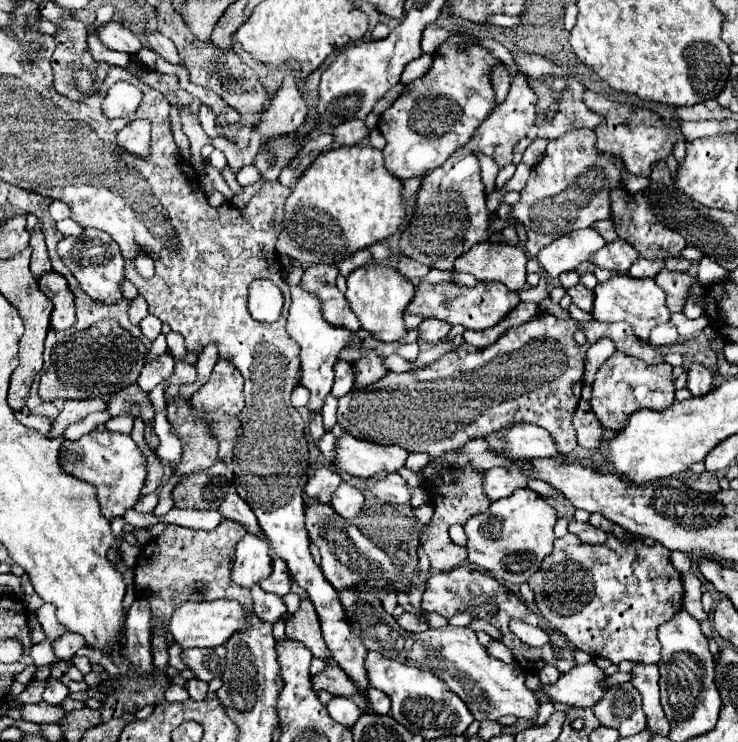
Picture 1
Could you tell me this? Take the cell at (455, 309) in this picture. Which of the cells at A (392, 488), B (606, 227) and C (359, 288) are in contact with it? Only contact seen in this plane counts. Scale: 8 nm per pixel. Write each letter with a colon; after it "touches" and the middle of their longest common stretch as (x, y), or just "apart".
A: apart
B: apart
C: touches (411, 298)

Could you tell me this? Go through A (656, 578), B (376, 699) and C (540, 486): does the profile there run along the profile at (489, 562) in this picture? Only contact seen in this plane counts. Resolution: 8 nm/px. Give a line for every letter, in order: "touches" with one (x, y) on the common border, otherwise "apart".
A: touches (542, 559)
B: apart
C: touches (535, 492)

